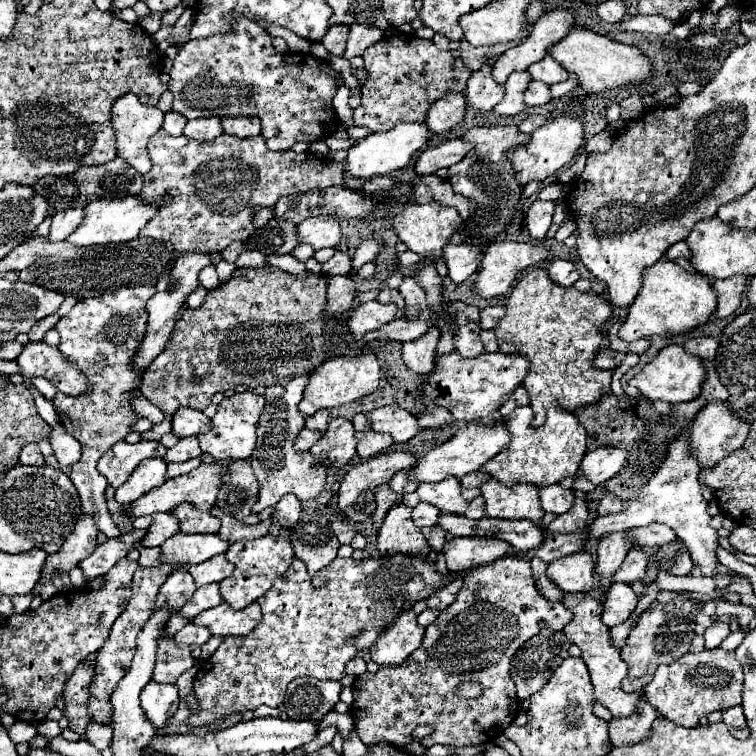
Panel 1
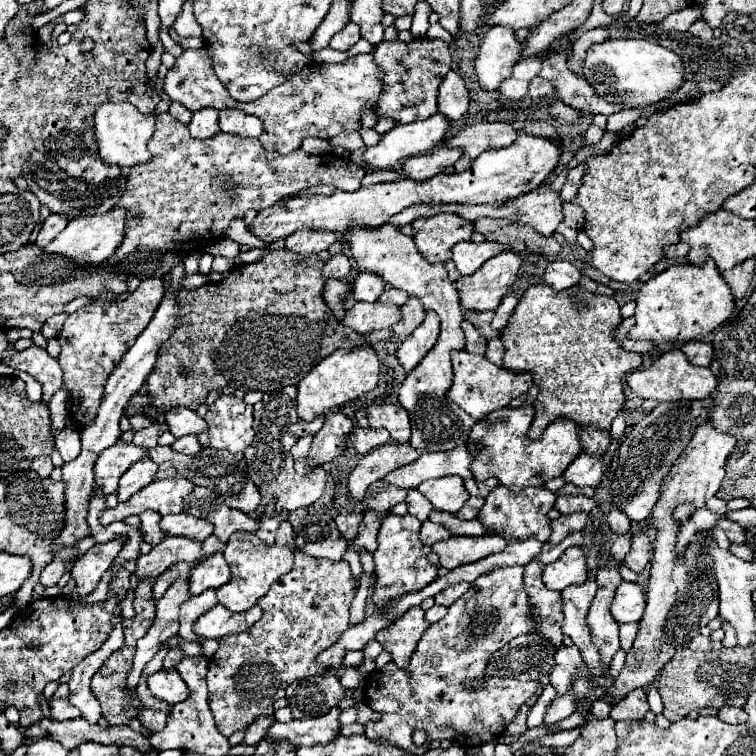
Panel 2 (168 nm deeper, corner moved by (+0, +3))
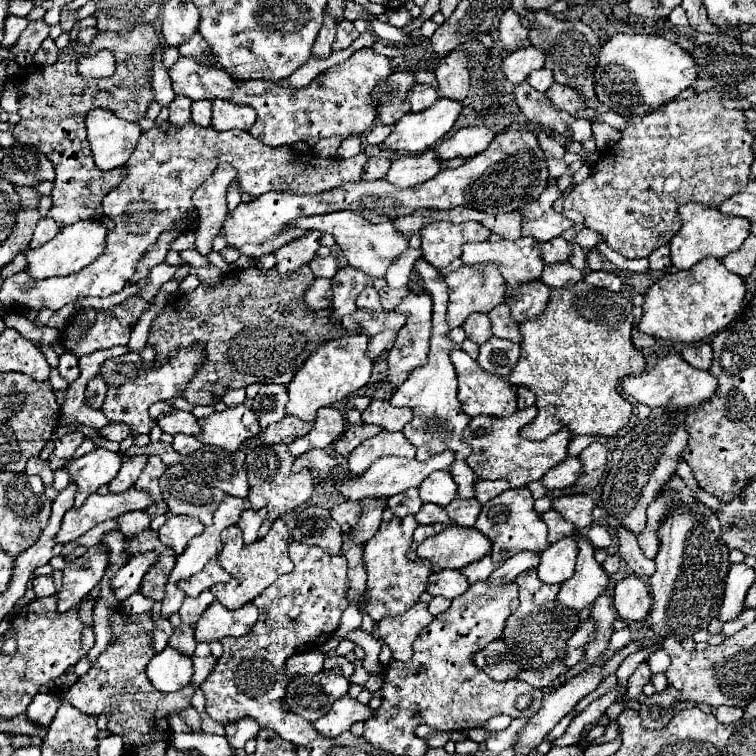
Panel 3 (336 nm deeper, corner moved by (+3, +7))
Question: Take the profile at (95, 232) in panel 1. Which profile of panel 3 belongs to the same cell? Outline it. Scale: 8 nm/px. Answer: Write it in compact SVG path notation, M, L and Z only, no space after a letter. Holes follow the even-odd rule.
M80 220L76 224L66 226L48 244L24 252L24 256L28 260L28 266L26 266L28 276L32 280L44 280L44 278L52 278L52 276L70 276L70 274L80 272L84 266L92 264L104 252L106 234L108 234L108 230L106 230L104 222L98 224L98 222L92 222L92 220Z

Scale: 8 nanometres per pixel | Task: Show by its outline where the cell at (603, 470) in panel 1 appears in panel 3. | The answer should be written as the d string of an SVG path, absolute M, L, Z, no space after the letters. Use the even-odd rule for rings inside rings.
M566 458L556 468L550 468L542 476L540 482L546 490L562 490L562 488L572 486L576 482L576 478L580 476L580 472L582 472L580 460L578 458Z

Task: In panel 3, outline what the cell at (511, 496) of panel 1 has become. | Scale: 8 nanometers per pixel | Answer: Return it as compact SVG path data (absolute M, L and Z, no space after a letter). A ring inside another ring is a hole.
M520 488L520 490L506 490L504 494L496 496L494 500L490 500L488 504L482 506L482 512L478 516L476 528L488 536L492 550L490 556L496 562L504 562L520 552L536 552L542 554L544 548L548 546L546 540L546 524L542 522L540 514L534 512L534 498L530 494L528 488Z

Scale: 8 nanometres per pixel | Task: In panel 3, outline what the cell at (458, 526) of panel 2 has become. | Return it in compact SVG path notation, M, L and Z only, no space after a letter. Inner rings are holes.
M422 504L420 512L416 512L414 518L416 518L416 522L422 524L422 526L424 526L424 524L436 524L436 522L440 522L440 524L444 524L444 526L452 526L452 524L454 524L454 522L446 516L444 508L440 508L440 506L436 506L436 504Z

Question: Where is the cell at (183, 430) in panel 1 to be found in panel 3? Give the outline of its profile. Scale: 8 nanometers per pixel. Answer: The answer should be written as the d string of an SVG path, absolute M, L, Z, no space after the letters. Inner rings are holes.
M172 410L168 414L160 414L156 418L158 426L162 428L162 432L168 434L186 434L186 436L198 436L198 432L202 430L198 420L194 418L192 412L182 412L182 410Z

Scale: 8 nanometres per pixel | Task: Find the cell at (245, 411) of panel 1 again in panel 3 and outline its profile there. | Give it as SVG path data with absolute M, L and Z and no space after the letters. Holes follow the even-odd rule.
M244 404L226 408L224 412L214 412L206 418L200 418L198 422L202 428L202 432L198 434L200 442L214 444L230 452L238 450L244 440L260 432L256 414Z

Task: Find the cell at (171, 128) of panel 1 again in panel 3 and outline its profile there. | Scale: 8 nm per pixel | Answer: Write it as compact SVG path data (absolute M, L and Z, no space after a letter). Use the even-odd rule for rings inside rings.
M176 96L174 102L170 104L170 124L176 124L176 126L184 126L184 124L190 124L192 118L190 118L190 106L192 106L192 100L188 100L186 96Z

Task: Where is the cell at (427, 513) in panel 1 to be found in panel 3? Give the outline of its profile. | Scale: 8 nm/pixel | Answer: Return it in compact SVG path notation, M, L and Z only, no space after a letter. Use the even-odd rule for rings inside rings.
M408 488L406 492L400 492L400 494L392 496L392 498L388 498L386 504L388 504L388 508L392 510L394 516L404 518L408 514L416 514L420 510L420 506L422 506L422 500L418 496L418 488Z

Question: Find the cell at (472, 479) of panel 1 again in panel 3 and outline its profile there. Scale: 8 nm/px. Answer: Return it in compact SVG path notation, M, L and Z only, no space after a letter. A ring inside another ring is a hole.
M478 480L476 484L476 500L480 504L486 504L488 500L496 498L498 494L502 494L504 490L508 490L510 484L506 480Z

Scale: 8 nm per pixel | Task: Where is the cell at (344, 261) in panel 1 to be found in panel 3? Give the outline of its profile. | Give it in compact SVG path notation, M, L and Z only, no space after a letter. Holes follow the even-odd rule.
M314 256L310 260L310 270L314 272L314 276L320 276L320 278L332 278L338 270L338 260L334 256L326 256L326 258L320 258L320 256Z

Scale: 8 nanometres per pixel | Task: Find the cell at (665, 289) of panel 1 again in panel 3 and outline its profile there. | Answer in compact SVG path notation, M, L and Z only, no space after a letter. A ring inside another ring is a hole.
M704 258L690 270L666 274L644 296L644 316L640 330L654 338L692 344L706 340L726 328L744 304L746 284L742 276L728 272L722 260Z

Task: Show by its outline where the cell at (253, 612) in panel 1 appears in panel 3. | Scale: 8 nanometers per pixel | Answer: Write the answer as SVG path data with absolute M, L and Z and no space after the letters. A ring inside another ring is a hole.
M212 602L208 612L196 624L198 642L214 642L226 636L244 636L258 620L258 608L250 602L240 610L226 610L220 602Z

